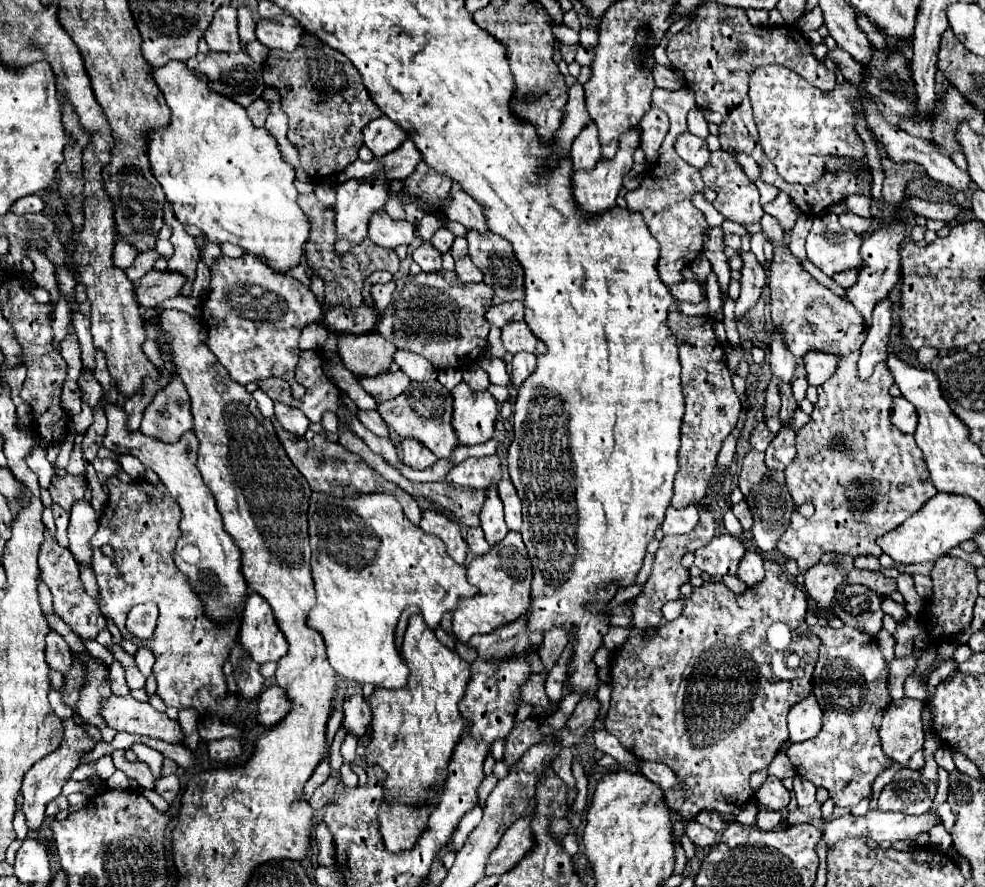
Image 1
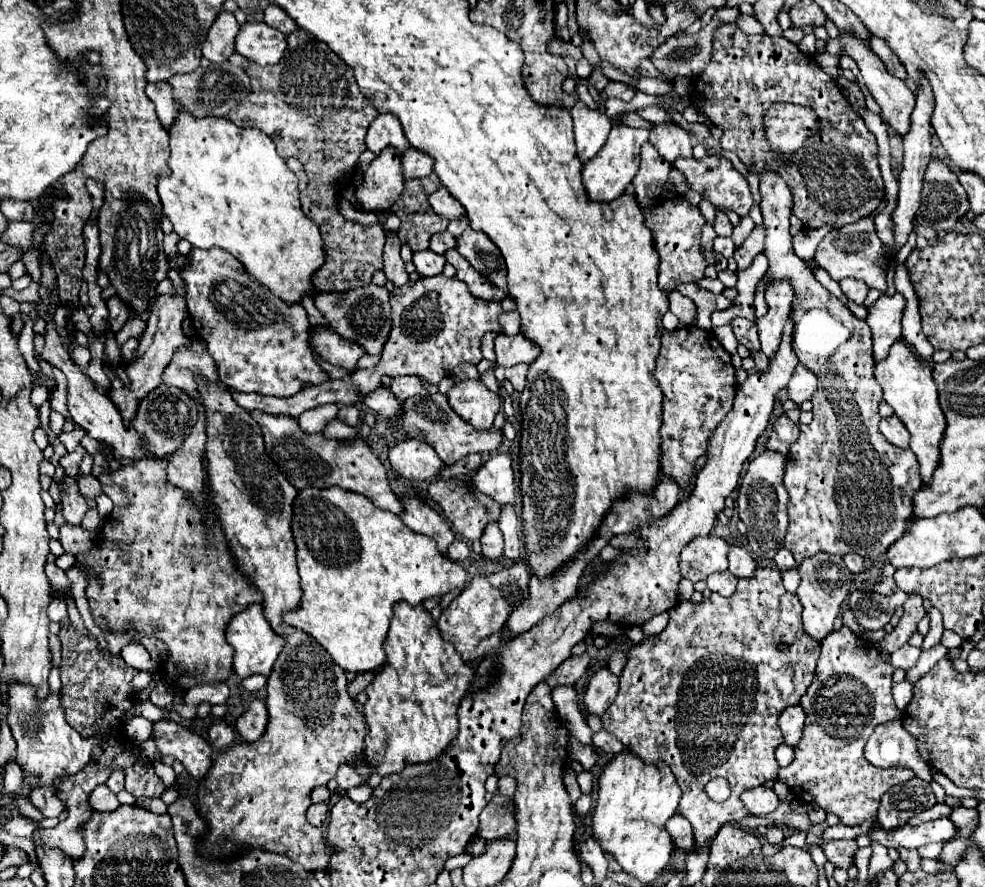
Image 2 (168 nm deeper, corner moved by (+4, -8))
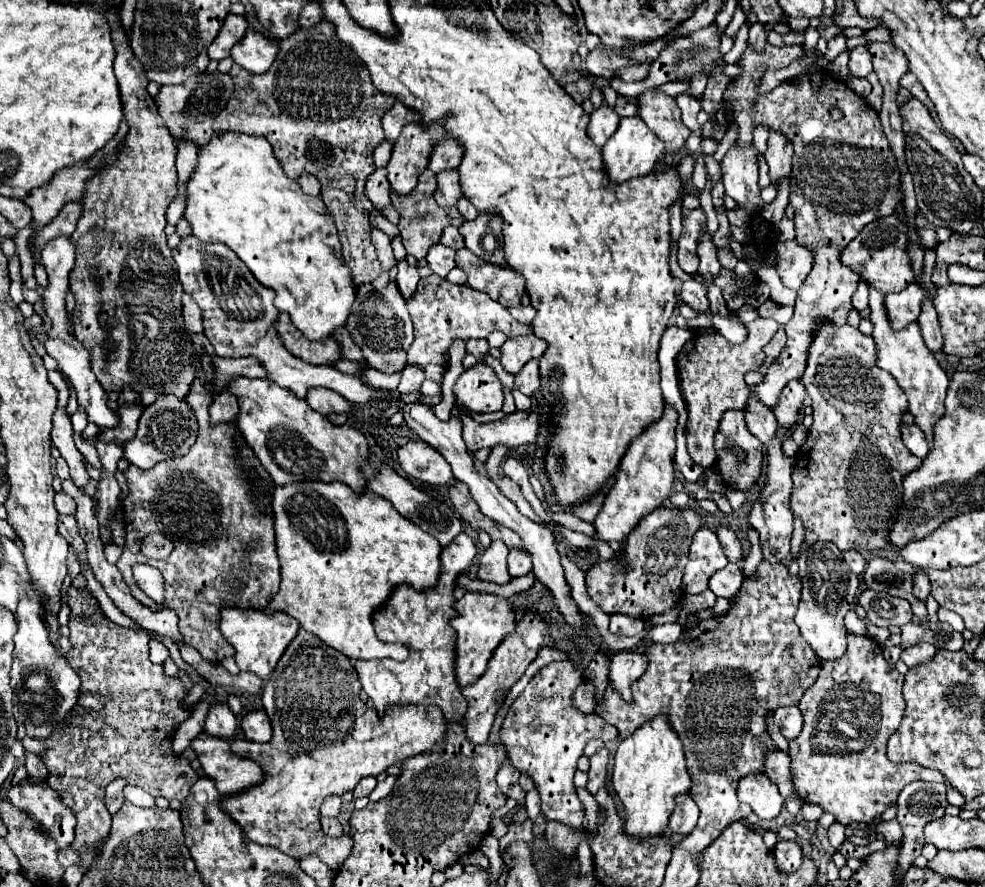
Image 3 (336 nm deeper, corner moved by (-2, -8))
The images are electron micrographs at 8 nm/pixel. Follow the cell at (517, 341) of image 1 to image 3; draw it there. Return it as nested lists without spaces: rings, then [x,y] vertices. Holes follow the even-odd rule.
[[[536,335],[528,337],[512,337],[502,345],[502,367],[516,375],[530,359],[542,357],[548,343],[544,339],[538,339]]]

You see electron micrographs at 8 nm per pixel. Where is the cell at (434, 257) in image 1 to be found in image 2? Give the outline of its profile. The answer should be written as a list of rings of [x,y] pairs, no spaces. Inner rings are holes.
[[[426,249],[426,251],[420,251],[420,253],[414,253],[412,257],[412,263],[416,265],[416,271],[424,277],[428,275],[440,275],[442,273],[442,267],[446,263],[446,259],[442,255],[436,255],[434,251]]]

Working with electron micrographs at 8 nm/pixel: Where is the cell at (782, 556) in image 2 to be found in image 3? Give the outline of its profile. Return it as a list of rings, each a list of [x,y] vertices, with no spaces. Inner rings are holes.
[[[794,515],[794,529],[791,539],[791,555],[794,559],[796,559],[801,550],[801,545],[804,539],[805,529],[803,527],[802,521],[800,521],[800,517],[798,515]]]

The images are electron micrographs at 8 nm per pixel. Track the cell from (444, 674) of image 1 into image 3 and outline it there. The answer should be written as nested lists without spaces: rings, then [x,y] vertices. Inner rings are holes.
[[[460,533],[454,541],[442,549],[442,577],[438,577],[438,585],[434,589],[426,589],[426,593],[418,593],[408,585],[400,585],[386,601],[384,609],[374,613],[374,629],[376,635],[384,643],[402,643],[408,647],[410,655],[406,661],[394,661],[390,657],[378,661],[356,661],[354,667],[358,671],[362,689],[374,703],[378,715],[384,713],[388,705],[438,705],[444,711],[446,721],[460,721],[466,713],[466,699],[462,697],[456,677],[454,677],[454,627],[450,619],[456,615],[454,609],[454,587],[456,577],[464,571],[474,557],[478,555],[476,543],[470,535]]]

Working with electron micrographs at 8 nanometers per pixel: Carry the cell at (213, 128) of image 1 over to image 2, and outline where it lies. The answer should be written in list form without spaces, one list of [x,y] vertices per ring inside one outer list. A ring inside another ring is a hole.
[[[178,107],[178,117],[170,127],[170,147],[172,147],[172,161],[170,161],[170,171],[172,175],[168,177],[160,177],[158,179],[158,195],[164,207],[164,215],[172,221],[174,231],[186,239],[192,247],[198,249],[212,249],[212,247],[220,247],[224,251],[228,251],[230,255],[234,255],[252,277],[256,277],[256,281],[260,281],[262,285],[266,285],[274,295],[278,295],[280,299],[284,299],[286,303],[300,303],[302,295],[306,291],[312,289],[310,277],[312,273],[324,263],[324,251],[322,251],[322,239],[320,239],[320,231],[316,227],[316,223],[312,223],[308,217],[304,217],[302,209],[300,209],[300,197],[298,197],[298,177],[288,169],[286,161],[276,153],[274,149],[274,141],[262,133],[260,129],[252,129],[252,127],[236,127],[232,121],[228,121],[226,117],[194,117],[192,113],[188,113],[186,109]]]

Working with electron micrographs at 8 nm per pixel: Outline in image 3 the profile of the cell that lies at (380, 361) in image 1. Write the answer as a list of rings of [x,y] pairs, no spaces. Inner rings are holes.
[[[280,311],[278,321],[274,321],[274,327],[278,337],[282,337],[282,345],[286,345],[286,349],[294,353],[294,357],[300,357],[306,363],[332,365],[342,359],[340,345],[334,339],[320,339],[320,341],[306,339],[300,333],[300,329],[292,325],[292,321],[284,311]]]

